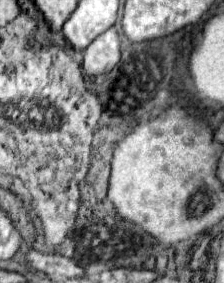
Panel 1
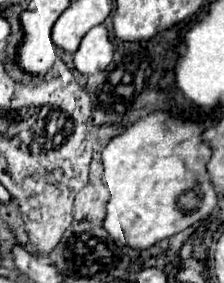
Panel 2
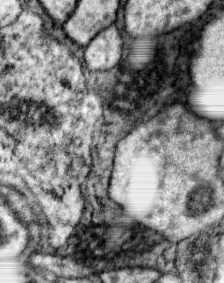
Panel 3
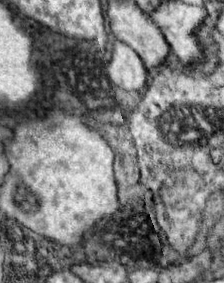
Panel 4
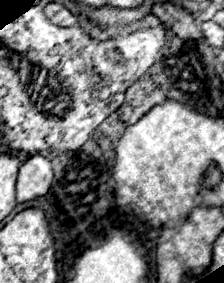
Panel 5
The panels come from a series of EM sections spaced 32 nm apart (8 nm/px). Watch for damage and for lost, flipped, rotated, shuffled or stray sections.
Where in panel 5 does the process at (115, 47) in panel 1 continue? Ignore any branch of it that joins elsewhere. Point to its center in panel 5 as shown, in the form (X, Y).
(35, 181)

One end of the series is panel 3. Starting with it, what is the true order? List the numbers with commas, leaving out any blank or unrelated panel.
3, 1, 5, 4, 2

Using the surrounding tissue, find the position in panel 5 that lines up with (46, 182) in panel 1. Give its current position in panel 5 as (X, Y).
(109, 64)

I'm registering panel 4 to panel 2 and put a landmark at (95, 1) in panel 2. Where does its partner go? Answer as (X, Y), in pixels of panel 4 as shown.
(126, 21)

